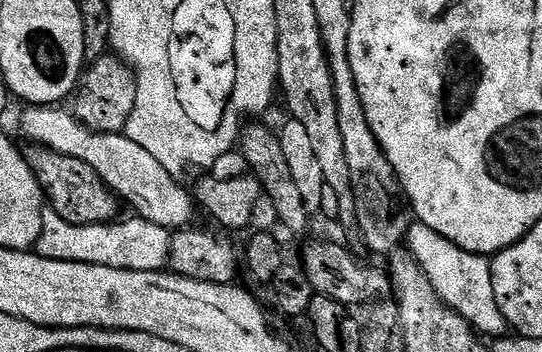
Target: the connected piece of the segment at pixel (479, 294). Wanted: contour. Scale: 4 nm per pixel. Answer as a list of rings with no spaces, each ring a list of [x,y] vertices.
[[[417,220],[407,225],[405,245],[428,276],[432,288],[442,297],[445,306],[452,307],[479,335],[502,336],[507,333],[506,318],[500,312],[500,304],[496,304],[496,296],[492,292],[489,257],[473,254],[452,244],[452,240],[440,236],[440,232],[432,232],[432,228]]]

